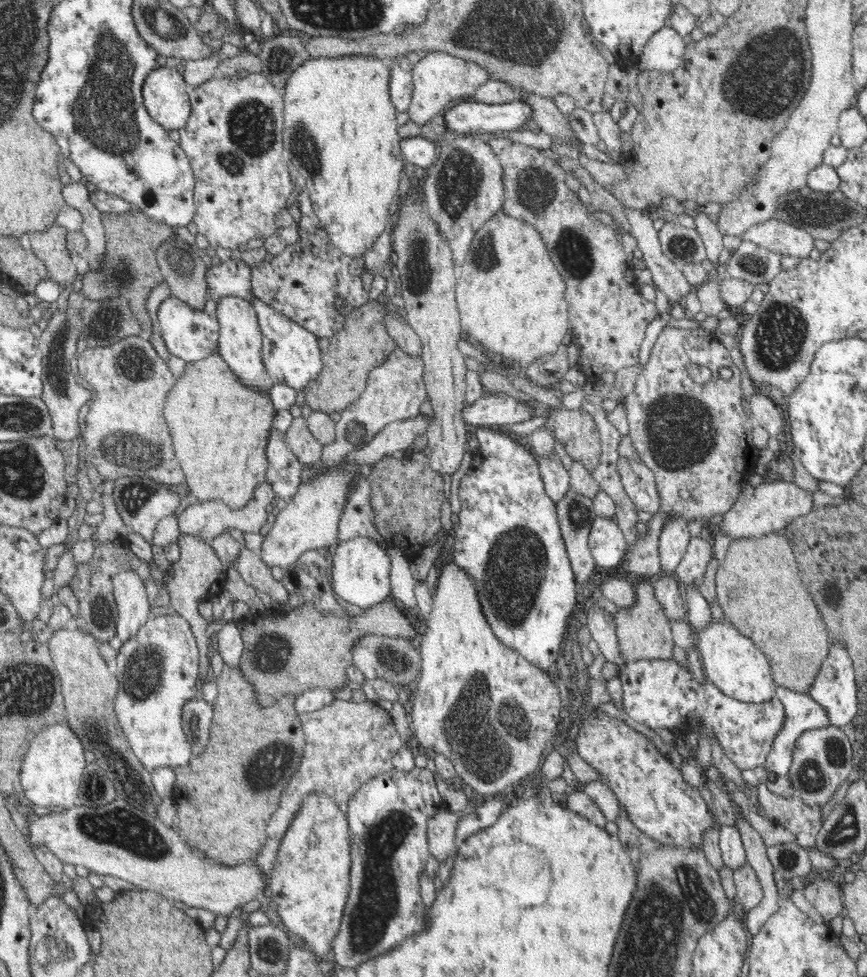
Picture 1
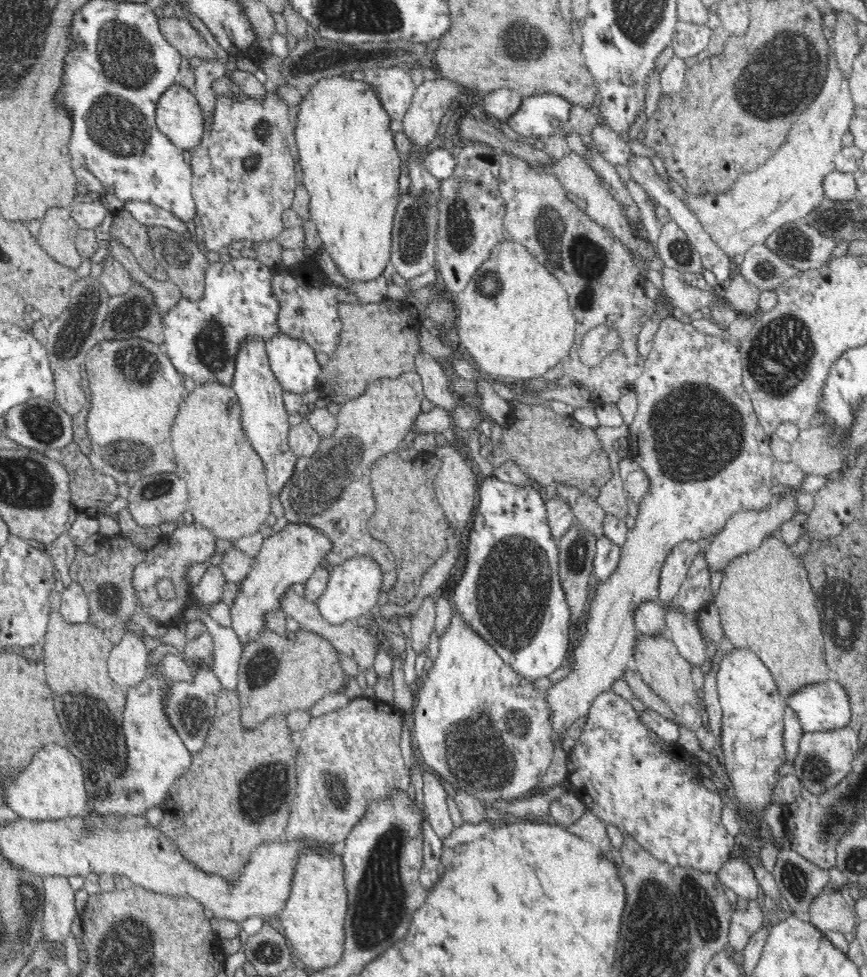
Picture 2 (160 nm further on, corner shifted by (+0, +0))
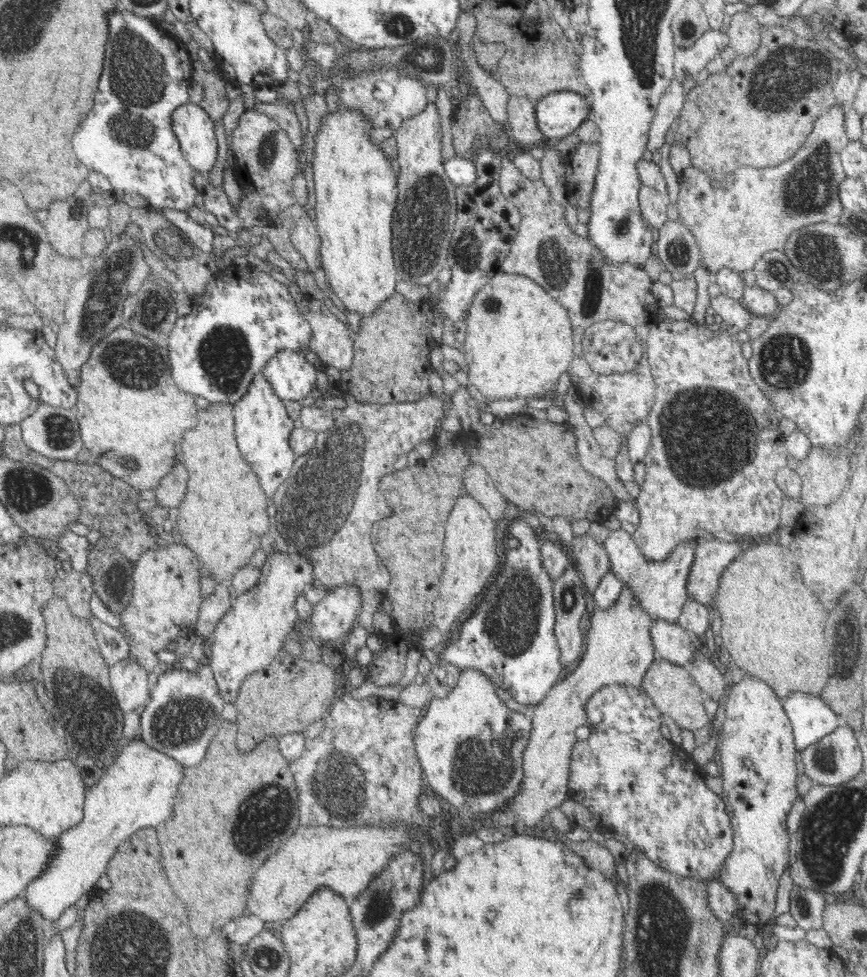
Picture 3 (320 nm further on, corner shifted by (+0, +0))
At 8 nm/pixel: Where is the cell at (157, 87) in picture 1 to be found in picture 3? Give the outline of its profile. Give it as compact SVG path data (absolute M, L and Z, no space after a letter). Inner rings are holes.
M184 102L172 114L172 131L176 133L185 161L195 172L209 174L218 160L218 142L214 133L214 123L209 114L196 103Z

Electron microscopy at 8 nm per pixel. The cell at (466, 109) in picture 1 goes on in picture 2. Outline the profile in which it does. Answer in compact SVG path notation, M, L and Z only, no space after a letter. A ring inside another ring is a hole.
M557 94L528 95L522 98L518 112L503 122L530 141L564 130L570 124L573 103Z

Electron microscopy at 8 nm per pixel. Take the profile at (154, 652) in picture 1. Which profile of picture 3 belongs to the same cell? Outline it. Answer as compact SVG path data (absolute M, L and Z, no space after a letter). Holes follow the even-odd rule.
M143 738L132 741L120 752L119 756L109 766L98 780L97 784L87 787L83 806L83 819L78 825L68 828L58 838L55 851L49 858L45 869L32 881L25 890L27 906L37 910L41 917L53 924L60 920L62 912L74 906L86 892L97 890L96 882L107 872L108 860L114 856L118 846L128 840L137 830L155 828L166 821L175 804L176 790L179 789L185 768L176 763L175 758L165 755L165 752L154 750L143 741Z

